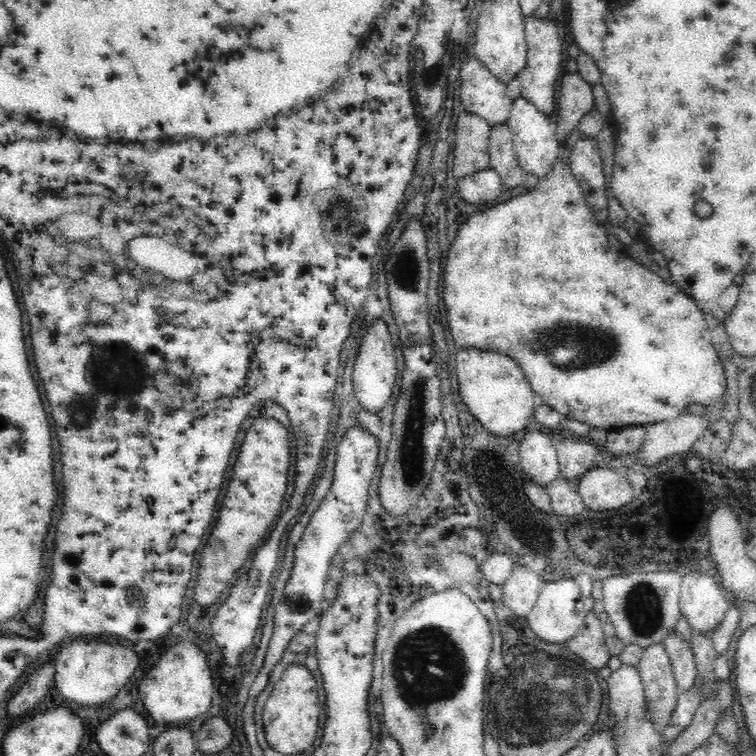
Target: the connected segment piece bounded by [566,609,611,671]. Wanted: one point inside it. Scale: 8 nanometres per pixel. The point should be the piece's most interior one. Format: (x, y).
(589, 643)

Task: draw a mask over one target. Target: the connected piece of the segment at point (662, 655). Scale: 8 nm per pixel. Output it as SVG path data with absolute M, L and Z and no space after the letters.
M662 643L652 644L643 651L638 669L649 718L660 731L668 724L679 695L670 656Z

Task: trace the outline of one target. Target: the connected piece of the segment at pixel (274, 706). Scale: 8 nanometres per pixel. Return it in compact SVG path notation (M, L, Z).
M302 664L288 666L266 699L263 716L266 741L272 749L284 755L304 752L315 742L318 716L320 716L316 679L312 673Z

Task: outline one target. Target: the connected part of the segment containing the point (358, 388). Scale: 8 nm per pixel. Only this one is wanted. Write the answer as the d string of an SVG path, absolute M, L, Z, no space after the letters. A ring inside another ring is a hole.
M376 320L368 334L364 336L360 344L360 352L356 356L356 368L354 368L354 392L362 408L368 412L380 412L387 405L392 396L392 389L396 382L396 360L394 360L394 346L390 344L390 334L384 324L384 320Z

